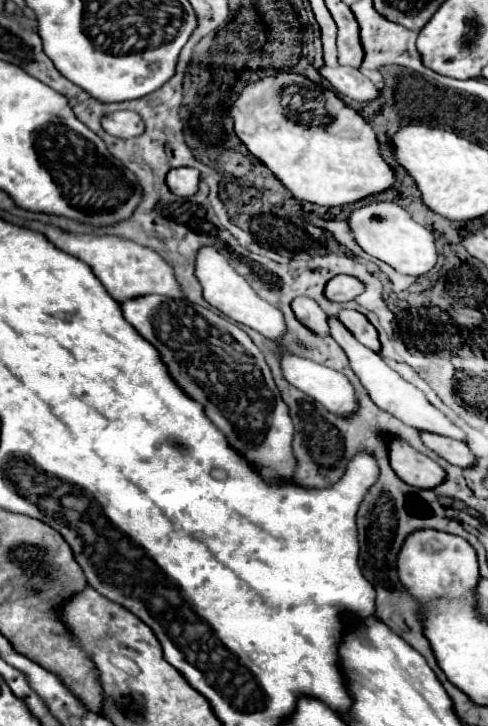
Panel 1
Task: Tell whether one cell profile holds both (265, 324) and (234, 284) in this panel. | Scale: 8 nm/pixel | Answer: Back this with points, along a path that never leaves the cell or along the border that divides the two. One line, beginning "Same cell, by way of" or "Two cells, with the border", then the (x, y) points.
Same cell, by way of (252, 304)

